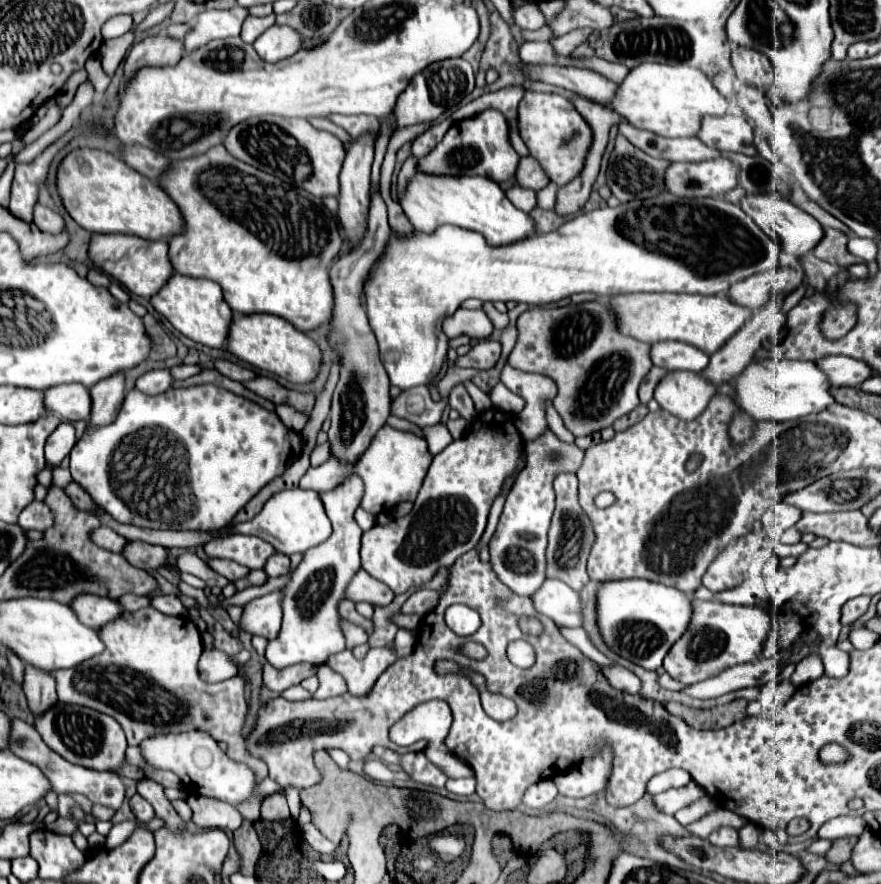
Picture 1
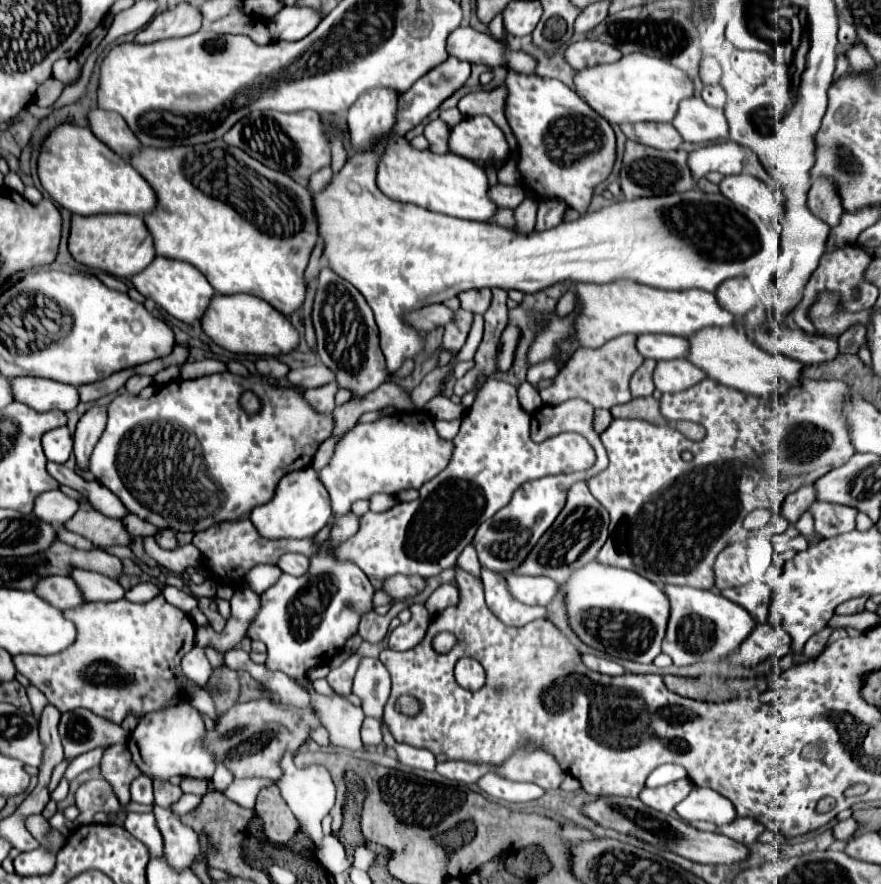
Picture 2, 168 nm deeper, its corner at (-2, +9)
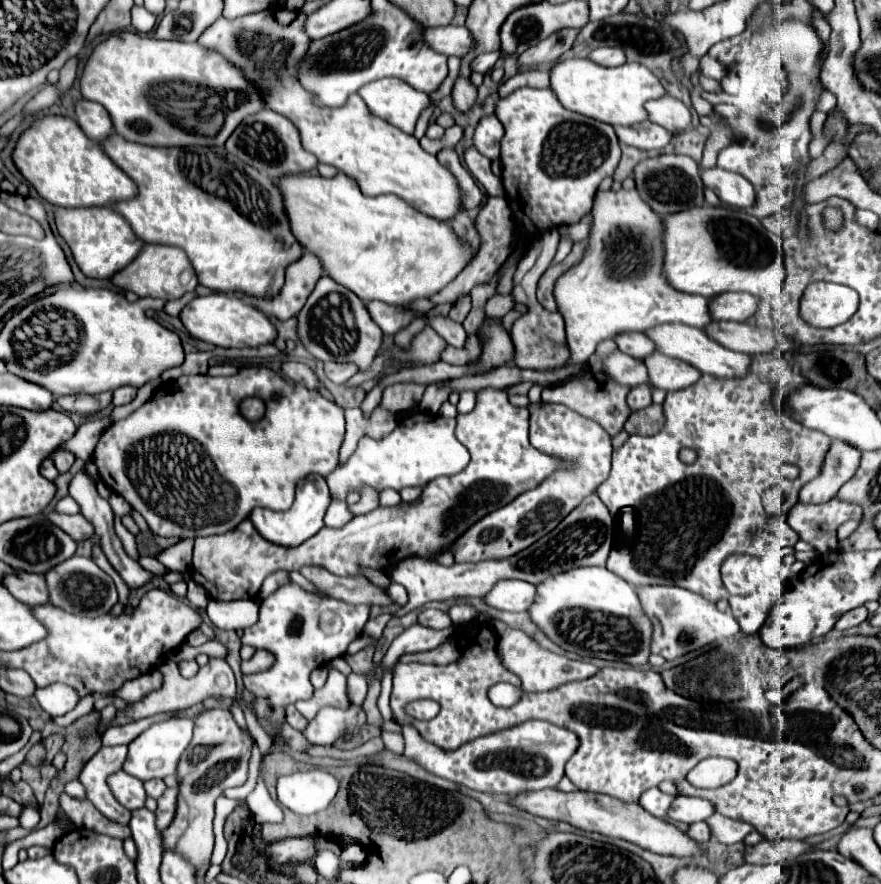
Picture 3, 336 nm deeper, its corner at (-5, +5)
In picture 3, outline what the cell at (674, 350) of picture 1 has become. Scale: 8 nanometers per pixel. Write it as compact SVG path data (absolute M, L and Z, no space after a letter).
M622 332L620 336L614 336L614 342L620 352L638 360L644 360L648 354L656 350L652 340L648 340L642 332Z

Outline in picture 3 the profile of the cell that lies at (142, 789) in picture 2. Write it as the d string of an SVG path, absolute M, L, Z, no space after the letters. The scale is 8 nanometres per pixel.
M118 770L118 772L110 774L106 782L108 782L114 798L116 798L124 808L136 810L136 808L142 808L142 806L144 806L146 792L144 792L142 782L136 780L134 776L128 776L126 772Z

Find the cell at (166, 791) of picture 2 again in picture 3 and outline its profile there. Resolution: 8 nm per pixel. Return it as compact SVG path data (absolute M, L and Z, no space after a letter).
M160 778L146 780L146 782L144 782L144 790L146 790L146 794L152 796L152 798L160 798L162 792L164 792L164 788L166 788L166 784L164 784Z

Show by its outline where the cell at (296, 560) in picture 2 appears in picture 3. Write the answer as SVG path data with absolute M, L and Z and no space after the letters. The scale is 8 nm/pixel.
M304 566L300 572L310 582L314 582L316 588L346 604L366 604L380 608L394 604L386 590L378 588L376 584L370 584L364 576L336 576L328 570L322 570L320 566Z

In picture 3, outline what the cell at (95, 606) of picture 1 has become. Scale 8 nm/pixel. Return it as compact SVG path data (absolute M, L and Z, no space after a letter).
M12 572L4 576L2 586L22 604L38 606L48 602L48 588L44 584L42 574L28 574L28 572Z

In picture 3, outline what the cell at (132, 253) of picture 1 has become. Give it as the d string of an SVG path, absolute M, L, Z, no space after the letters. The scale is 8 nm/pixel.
M56 208L54 214L58 234L70 246L78 268L90 278L114 276L120 268L130 264L144 246L144 242L134 236L132 228L112 208Z

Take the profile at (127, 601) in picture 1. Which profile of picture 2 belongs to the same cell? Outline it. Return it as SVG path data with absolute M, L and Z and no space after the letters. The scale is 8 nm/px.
M73 572L73 578L77 580L77 584L81 584L81 588L85 588L85 596L89 596L89 602L111 602L125 596L125 590L117 580L109 580L107 576L101 576L97 572Z

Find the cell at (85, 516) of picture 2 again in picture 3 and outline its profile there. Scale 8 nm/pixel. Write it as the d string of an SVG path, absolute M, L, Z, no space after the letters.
M50 510L46 514L46 518L56 524L58 528L62 528L68 536L72 536L76 542L84 540L84 538L92 538L94 534L94 528L92 524L82 516L82 514L74 514L74 516L68 516L68 514L60 514L56 510Z

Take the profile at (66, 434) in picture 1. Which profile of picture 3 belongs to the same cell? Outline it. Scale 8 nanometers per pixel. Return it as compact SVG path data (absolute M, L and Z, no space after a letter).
M62 448L54 450L52 458L54 458L54 464L56 464L56 468L58 468L58 472L60 472L60 474L68 472L68 470L70 470L70 466L74 464L74 454L70 454L70 452L62 450Z

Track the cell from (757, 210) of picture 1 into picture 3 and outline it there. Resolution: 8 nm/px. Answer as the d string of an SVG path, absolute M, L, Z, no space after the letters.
M718 166L702 170L702 182L722 202L726 202L730 206L748 208L756 200L756 188L744 176L728 172L728 170L722 170Z

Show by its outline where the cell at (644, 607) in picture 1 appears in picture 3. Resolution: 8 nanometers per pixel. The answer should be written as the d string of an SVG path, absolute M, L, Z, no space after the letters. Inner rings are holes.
M572 568L536 584L536 596L528 608L528 616L554 644L568 652L620 660L632 666L648 664L652 624L648 624L640 608L636 588L608 568ZM576 610L586 610L586 626L584 620L580 622L572 616Z

